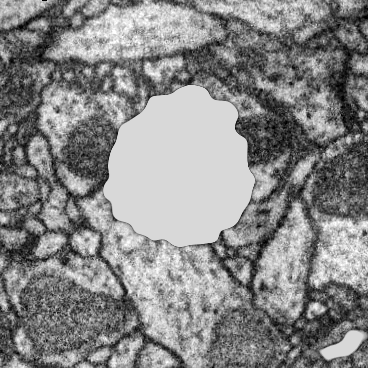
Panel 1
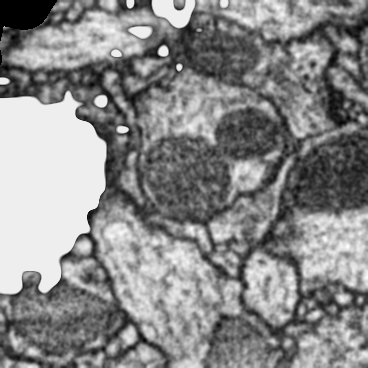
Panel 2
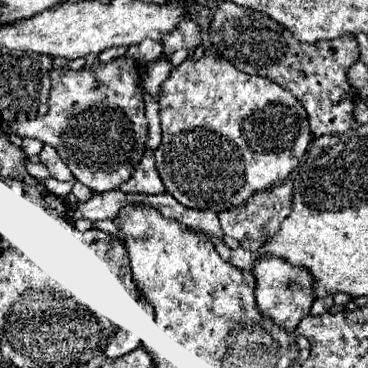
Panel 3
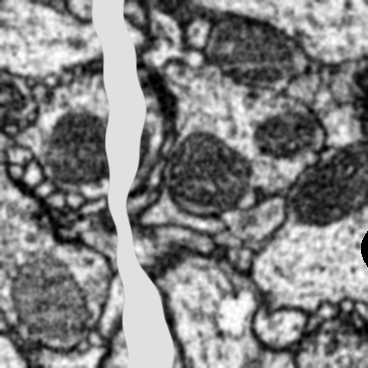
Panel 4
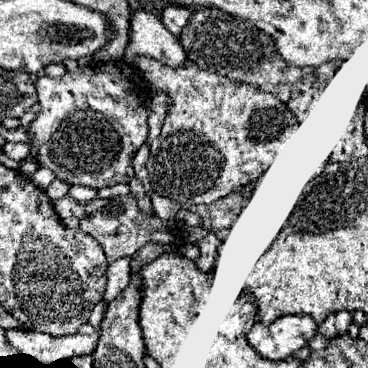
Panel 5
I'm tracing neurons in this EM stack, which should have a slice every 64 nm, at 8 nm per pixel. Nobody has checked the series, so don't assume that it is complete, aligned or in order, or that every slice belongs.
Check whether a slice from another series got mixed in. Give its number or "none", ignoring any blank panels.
none

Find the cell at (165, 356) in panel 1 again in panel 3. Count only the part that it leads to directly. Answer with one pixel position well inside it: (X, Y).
(135, 367)

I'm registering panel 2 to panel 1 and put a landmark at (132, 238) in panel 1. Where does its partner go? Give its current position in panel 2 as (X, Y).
(122, 239)

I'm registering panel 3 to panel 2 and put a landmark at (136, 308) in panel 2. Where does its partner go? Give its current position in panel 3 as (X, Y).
(150, 298)

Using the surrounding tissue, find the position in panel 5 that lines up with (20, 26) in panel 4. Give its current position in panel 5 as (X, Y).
(22, 16)

